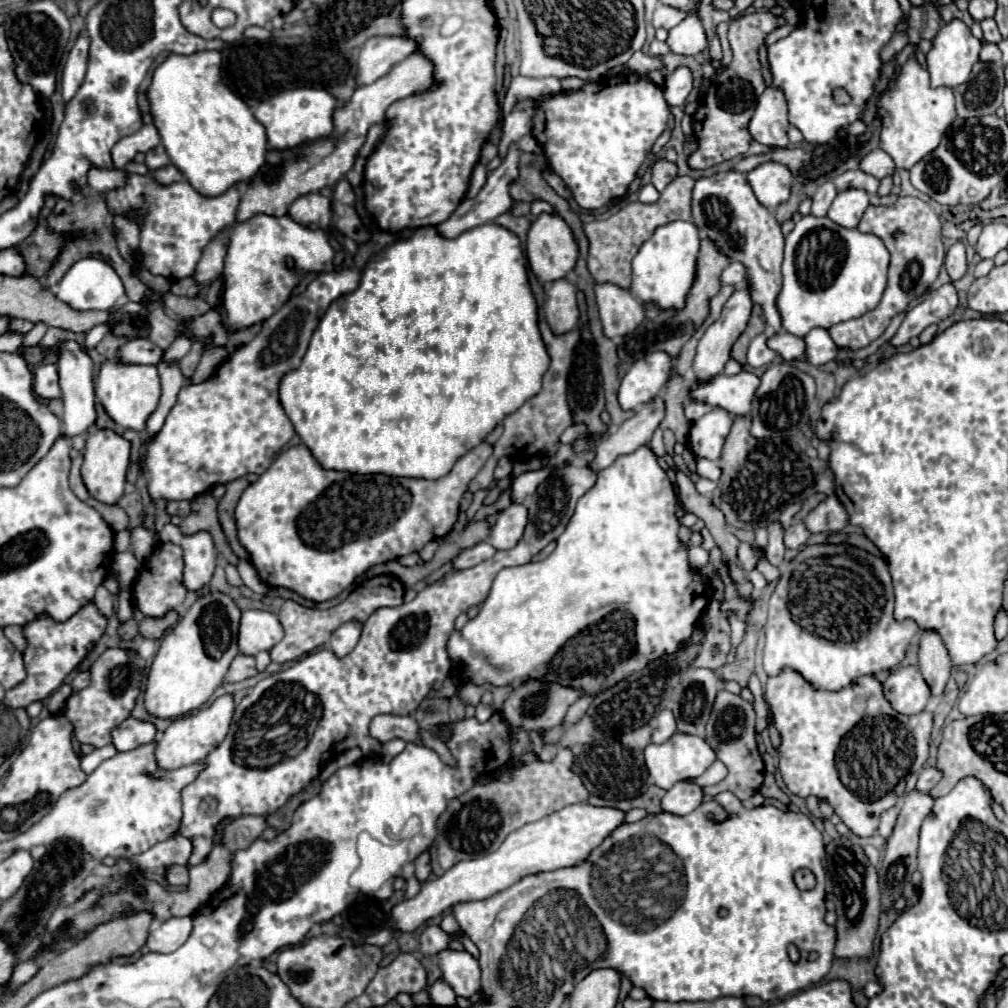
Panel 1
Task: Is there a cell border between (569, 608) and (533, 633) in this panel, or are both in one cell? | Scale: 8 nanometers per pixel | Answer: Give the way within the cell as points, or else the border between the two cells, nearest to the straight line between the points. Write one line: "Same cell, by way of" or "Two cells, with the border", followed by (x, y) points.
Same cell, by way of (546, 613)

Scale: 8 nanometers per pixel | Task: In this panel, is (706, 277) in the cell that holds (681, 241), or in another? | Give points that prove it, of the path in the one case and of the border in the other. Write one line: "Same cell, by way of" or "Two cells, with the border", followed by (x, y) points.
Two cells, with the border (657, 310), (679, 309), (685, 305), (687, 294), (695, 279), (696, 261), (702, 239)

